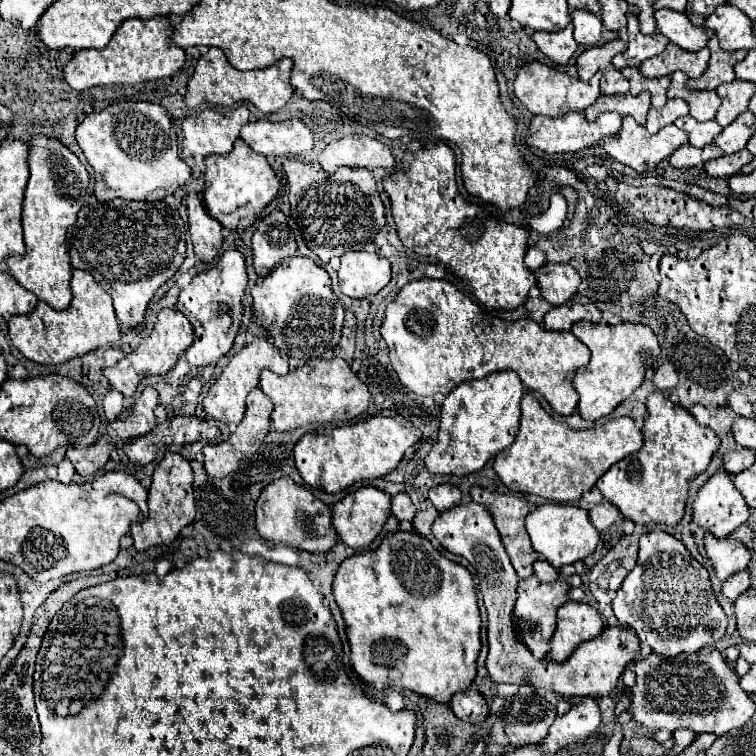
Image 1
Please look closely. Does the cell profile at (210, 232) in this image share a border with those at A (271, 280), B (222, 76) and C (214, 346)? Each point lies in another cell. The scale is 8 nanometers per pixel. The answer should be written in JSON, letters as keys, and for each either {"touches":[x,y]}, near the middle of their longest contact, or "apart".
{"A":"apart","B":"apart","C":{"touches":[218,257]}}

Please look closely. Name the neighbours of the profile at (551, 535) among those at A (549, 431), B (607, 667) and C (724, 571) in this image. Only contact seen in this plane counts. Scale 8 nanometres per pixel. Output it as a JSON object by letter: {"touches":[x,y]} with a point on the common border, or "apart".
{"A":{"touches":[559,502]},"B":"apart","C":"apart"}

